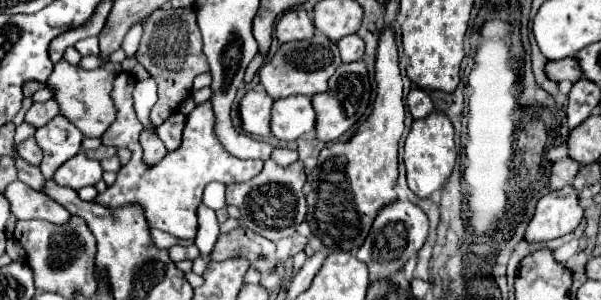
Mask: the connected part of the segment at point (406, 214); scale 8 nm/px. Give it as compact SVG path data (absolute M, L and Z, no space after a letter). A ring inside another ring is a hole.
M395 200L387 206L383 206L363 242L363 246L357 250L357 258L369 266L371 282L377 278L389 278L389 274L395 274L399 268L405 266L405 262L423 246L429 230L429 220L423 214L423 210L409 200Z

